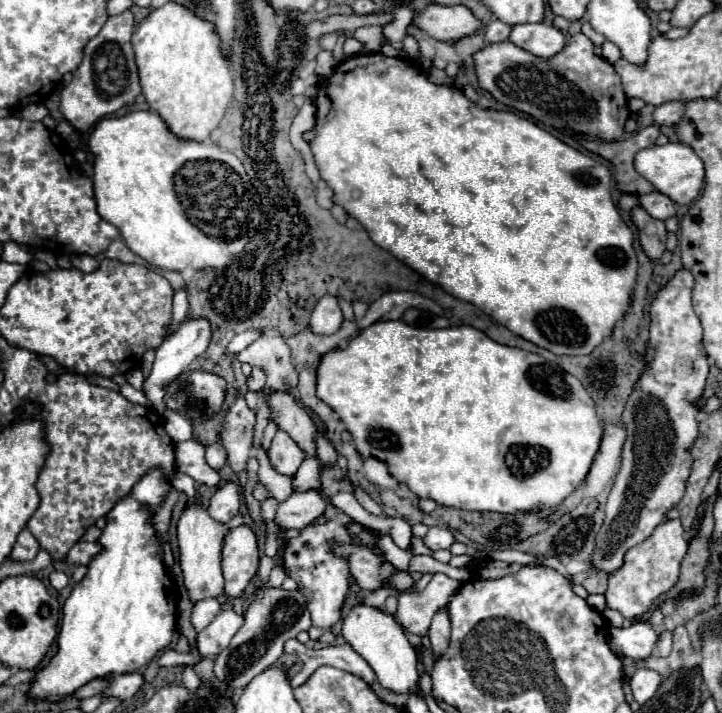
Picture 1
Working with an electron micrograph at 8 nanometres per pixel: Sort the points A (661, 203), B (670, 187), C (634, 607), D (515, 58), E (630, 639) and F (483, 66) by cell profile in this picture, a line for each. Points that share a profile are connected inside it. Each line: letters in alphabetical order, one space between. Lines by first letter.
A
B
C
D F
E

